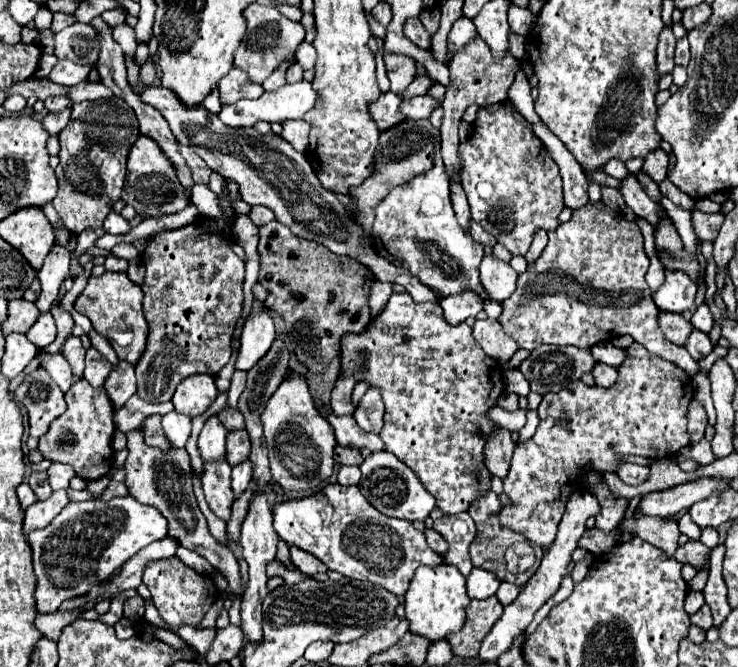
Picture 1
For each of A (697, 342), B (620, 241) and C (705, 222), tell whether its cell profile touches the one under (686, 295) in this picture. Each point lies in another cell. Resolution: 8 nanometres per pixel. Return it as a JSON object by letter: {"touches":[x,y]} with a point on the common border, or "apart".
{"A":"apart","B":{"touches":[654,302]},"C":"apart"}

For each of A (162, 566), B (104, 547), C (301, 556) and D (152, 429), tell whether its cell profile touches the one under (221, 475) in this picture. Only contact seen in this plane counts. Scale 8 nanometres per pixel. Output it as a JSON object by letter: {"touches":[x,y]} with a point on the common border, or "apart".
{"A":"apart","B":"apart","C":"apart","D":"apart"}

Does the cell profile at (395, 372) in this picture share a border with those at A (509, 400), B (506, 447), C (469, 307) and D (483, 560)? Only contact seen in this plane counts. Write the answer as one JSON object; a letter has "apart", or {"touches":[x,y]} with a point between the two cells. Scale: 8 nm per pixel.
{"A":{"touches":[498,398]},"B":{"touches":[484,453]},"C":{"touches":[444,317]},"D":{"touches":[477,500]}}

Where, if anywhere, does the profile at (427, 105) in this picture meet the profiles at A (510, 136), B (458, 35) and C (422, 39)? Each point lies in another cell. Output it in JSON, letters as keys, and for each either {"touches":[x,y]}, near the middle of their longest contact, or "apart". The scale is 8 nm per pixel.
{"A":"apart","B":"apart","C":"apart"}

